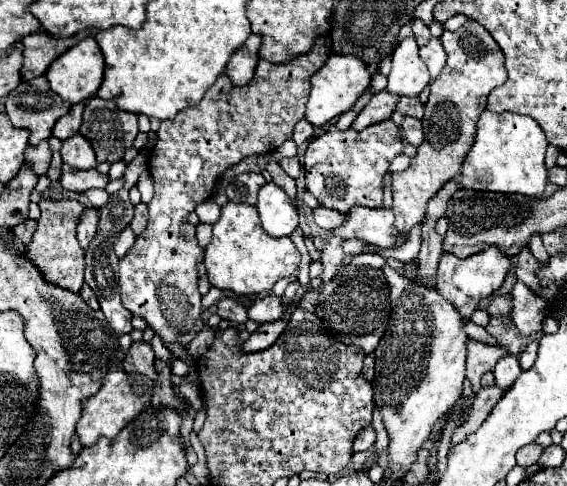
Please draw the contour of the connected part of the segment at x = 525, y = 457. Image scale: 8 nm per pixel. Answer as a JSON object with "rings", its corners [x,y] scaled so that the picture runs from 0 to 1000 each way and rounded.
{"rings":[[[933,912],[933,916],[919,920],[919,924],[912,928],[912,957],[919,957],[919,961],[944,957],[947,944],[954,940],[954,932],[958,932],[958,920],[947,916],[947,912]]]}

